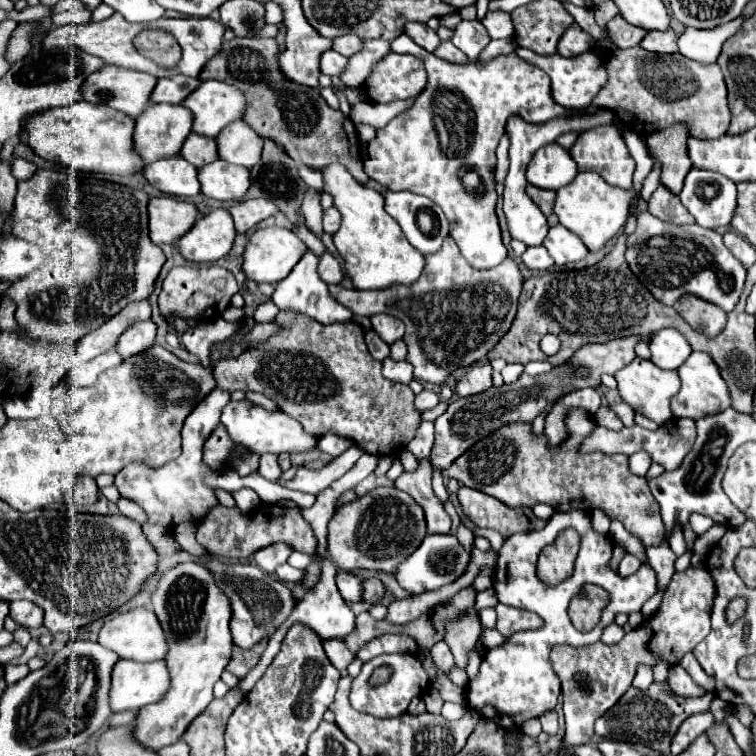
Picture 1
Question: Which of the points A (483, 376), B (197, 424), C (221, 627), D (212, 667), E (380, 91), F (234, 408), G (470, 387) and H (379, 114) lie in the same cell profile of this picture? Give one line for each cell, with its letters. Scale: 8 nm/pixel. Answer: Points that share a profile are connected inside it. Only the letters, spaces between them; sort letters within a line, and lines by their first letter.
A G
B
C D
E
F
H

